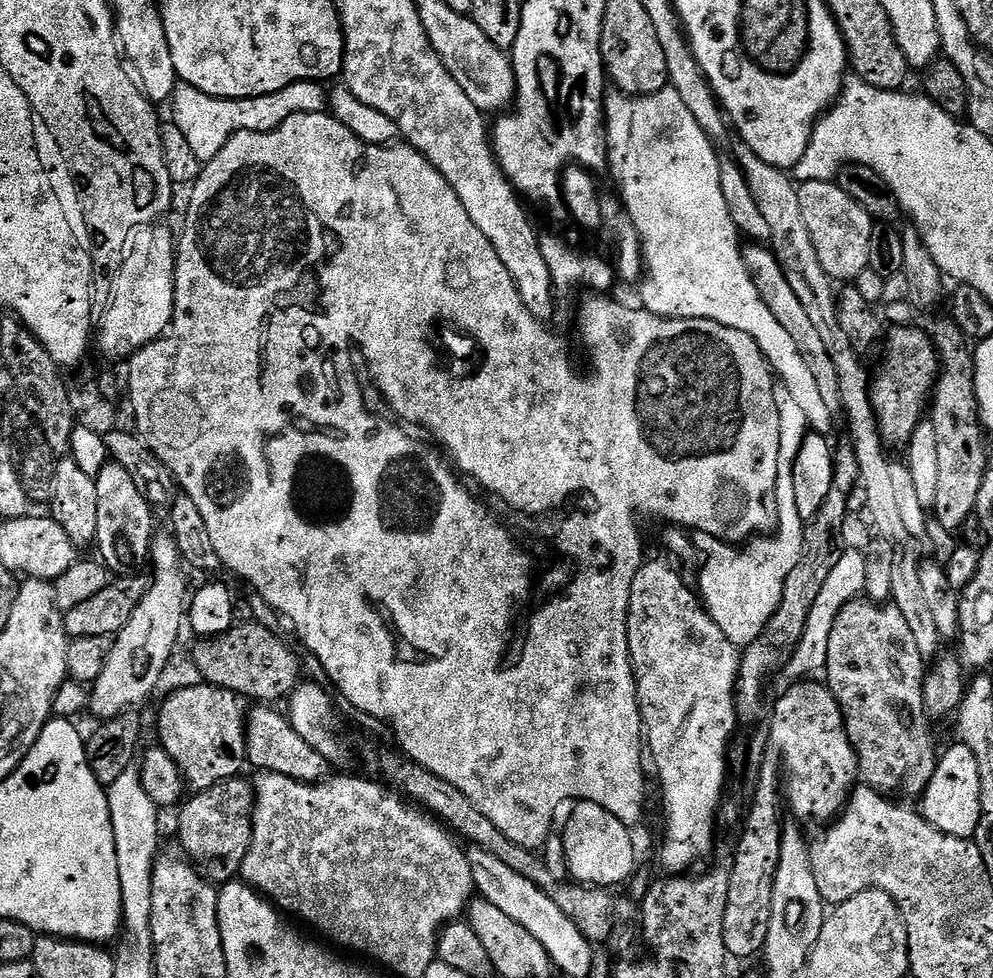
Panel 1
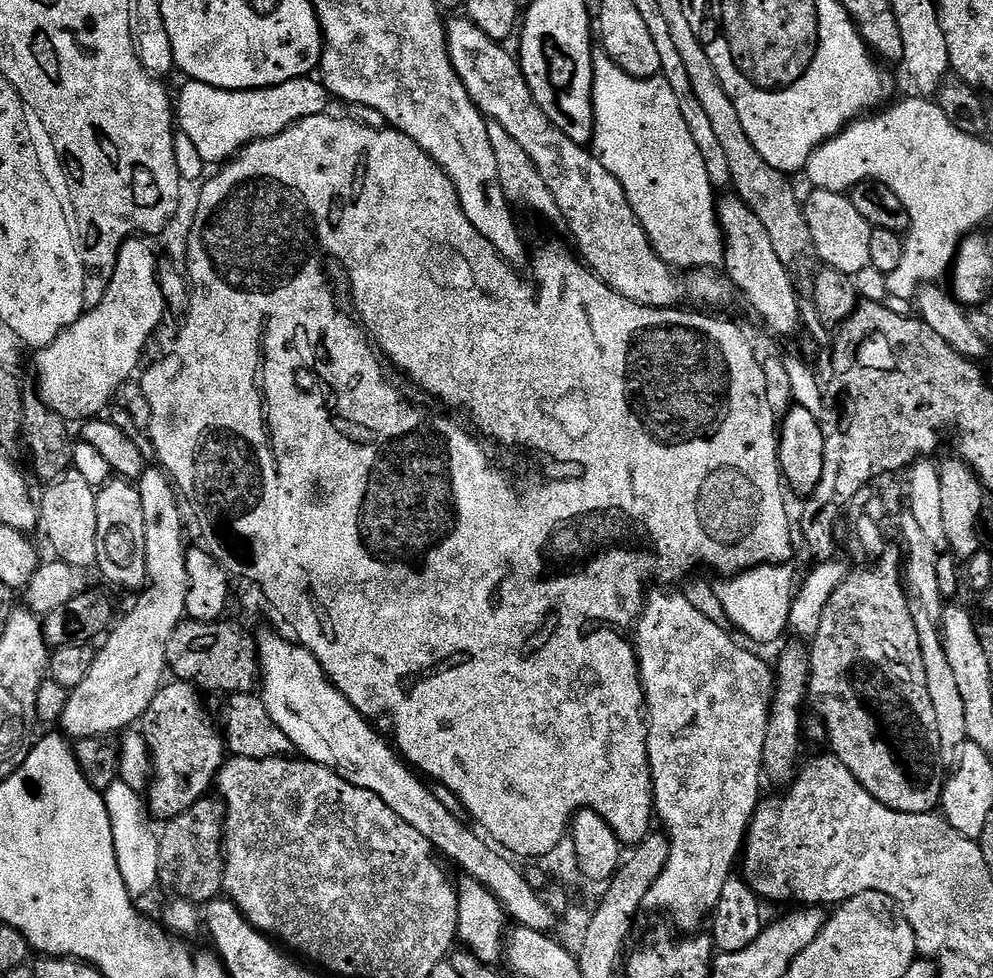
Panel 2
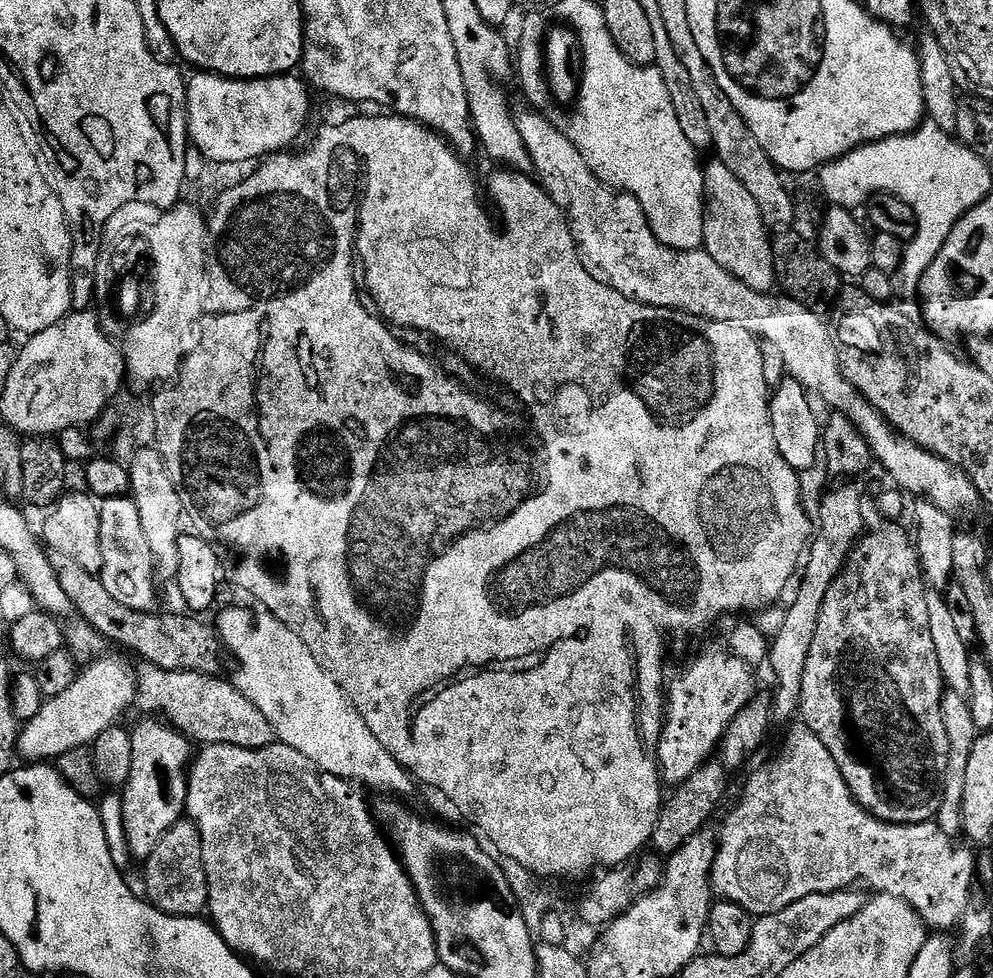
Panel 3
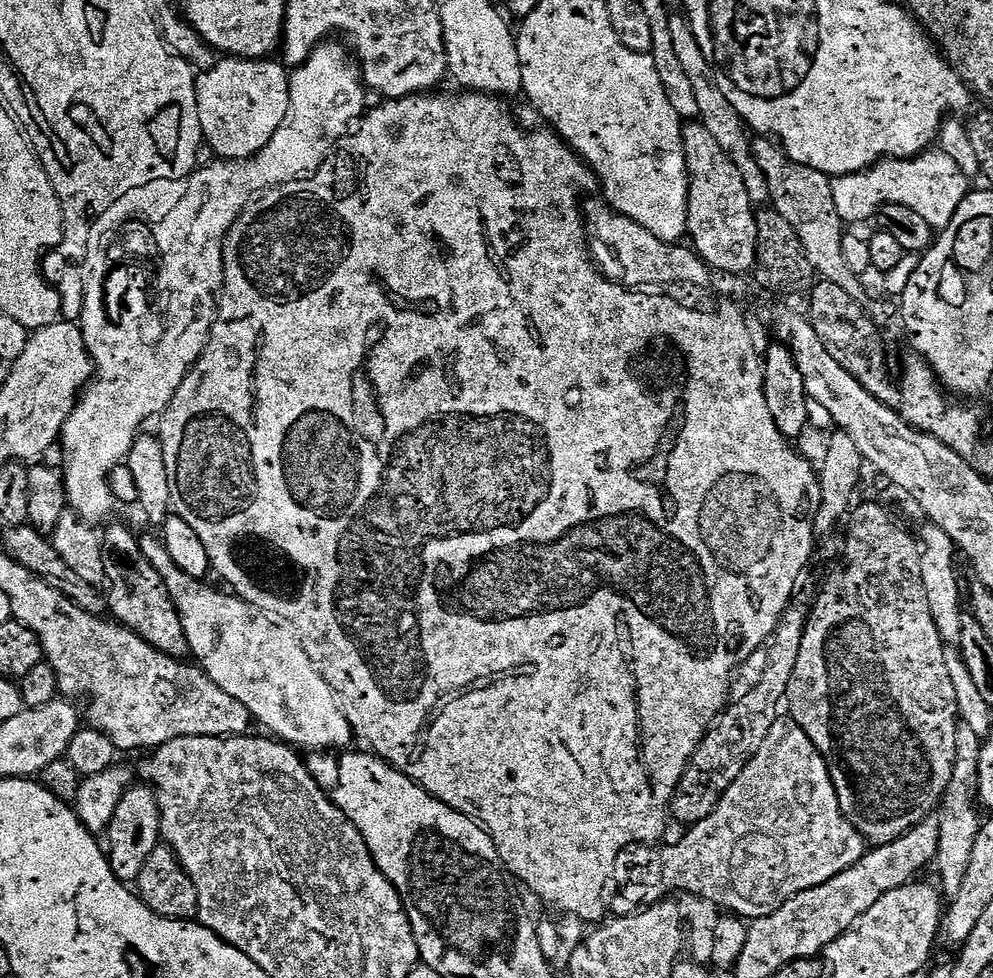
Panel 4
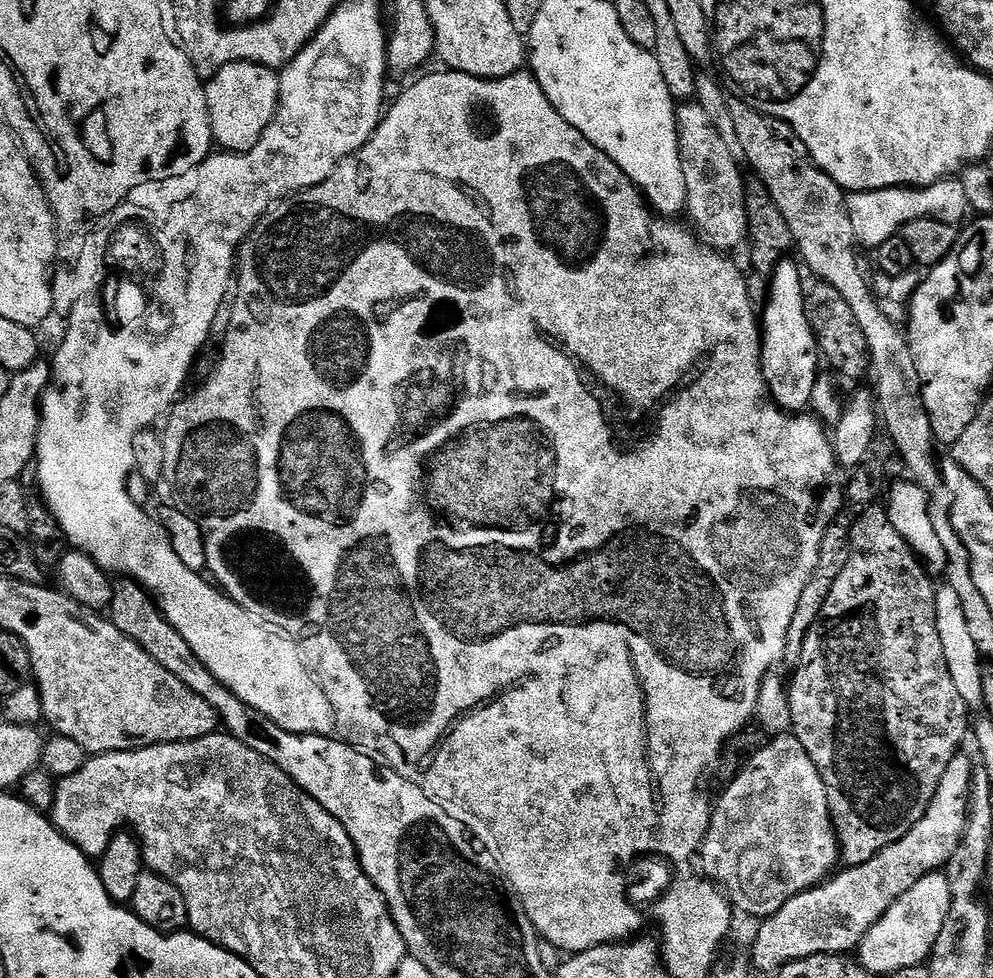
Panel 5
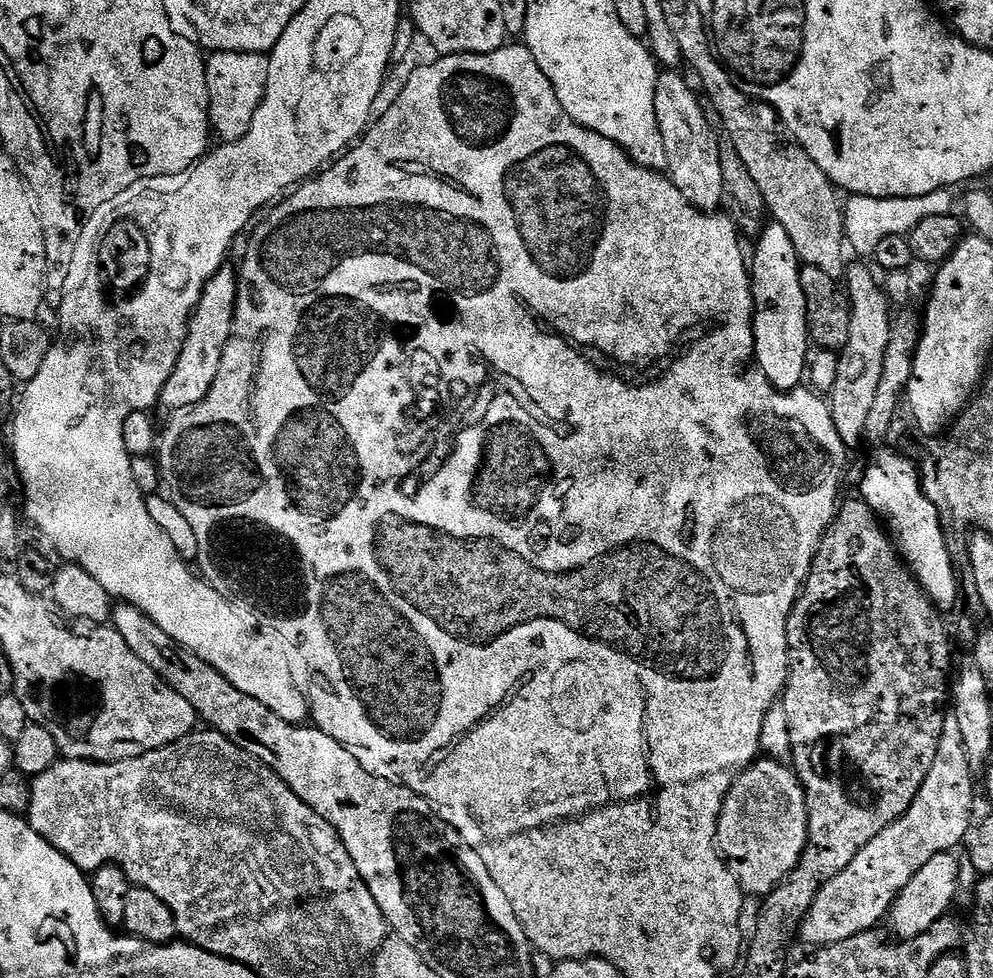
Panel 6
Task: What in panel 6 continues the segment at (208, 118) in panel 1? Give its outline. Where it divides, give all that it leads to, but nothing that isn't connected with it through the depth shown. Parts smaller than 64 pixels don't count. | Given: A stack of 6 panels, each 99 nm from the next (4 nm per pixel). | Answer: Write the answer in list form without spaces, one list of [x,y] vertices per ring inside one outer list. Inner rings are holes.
[[[217,52],[207,57],[208,114],[211,127],[224,142],[241,140],[254,122],[254,114],[268,85],[268,56],[258,52]]]

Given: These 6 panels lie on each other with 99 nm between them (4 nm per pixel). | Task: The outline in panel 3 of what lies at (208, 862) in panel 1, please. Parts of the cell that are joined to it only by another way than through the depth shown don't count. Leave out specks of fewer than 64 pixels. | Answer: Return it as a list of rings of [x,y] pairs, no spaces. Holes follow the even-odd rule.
[[[185,818],[162,834],[162,842],[143,861],[144,892],[149,904],[171,916],[205,915],[208,907],[208,879],[204,869],[204,849],[200,847],[200,835],[196,825]]]

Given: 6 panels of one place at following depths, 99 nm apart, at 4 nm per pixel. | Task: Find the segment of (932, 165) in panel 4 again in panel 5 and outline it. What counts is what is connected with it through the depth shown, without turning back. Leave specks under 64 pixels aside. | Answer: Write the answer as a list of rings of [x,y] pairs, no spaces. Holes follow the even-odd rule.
[[[941,178],[927,186],[917,188],[920,188],[917,192],[903,192],[904,188],[899,186],[851,193],[847,197],[846,203],[850,214],[850,226],[854,226],[857,241],[863,247],[865,244],[868,250],[875,250],[882,242],[886,242],[886,238],[890,234],[890,228],[884,221],[888,216],[888,208],[905,208],[909,217],[931,216],[934,220],[941,220],[953,226],[959,225],[969,215],[970,207],[959,179]],[[868,208],[870,211],[876,212],[876,216],[880,220],[868,220]]]

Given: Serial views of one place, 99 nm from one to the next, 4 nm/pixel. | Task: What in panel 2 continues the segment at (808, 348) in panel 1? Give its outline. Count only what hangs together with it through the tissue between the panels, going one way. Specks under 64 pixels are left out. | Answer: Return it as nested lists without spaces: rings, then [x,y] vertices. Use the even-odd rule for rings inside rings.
[[[724,194],[719,197],[716,206],[716,218],[720,225],[720,234],[724,238],[723,267],[731,281],[733,289],[748,299],[748,304],[782,336],[788,336],[797,327],[801,327],[801,297],[796,297],[796,288],[792,285],[789,265],[774,254],[774,246],[770,243],[770,234],[766,234],[766,226],[758,222],[758,214],[746,206],[746,202],[735,194]]]

